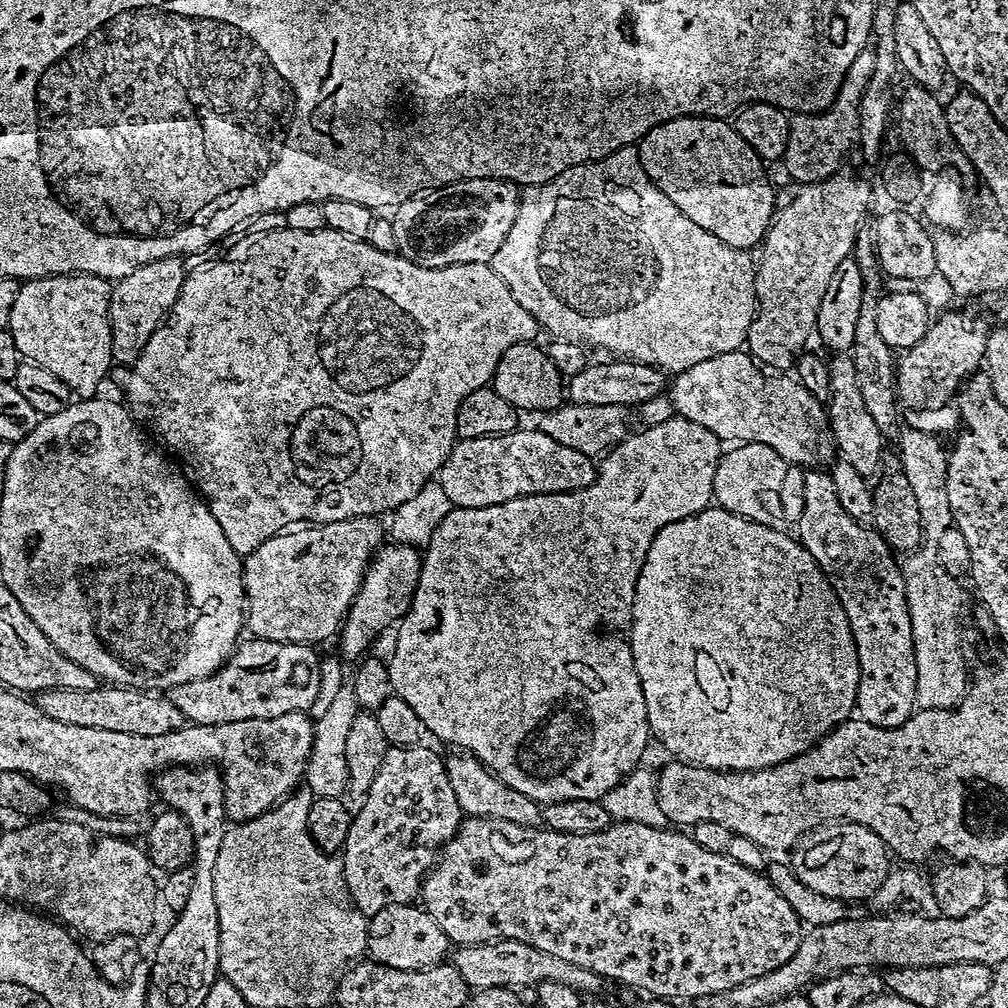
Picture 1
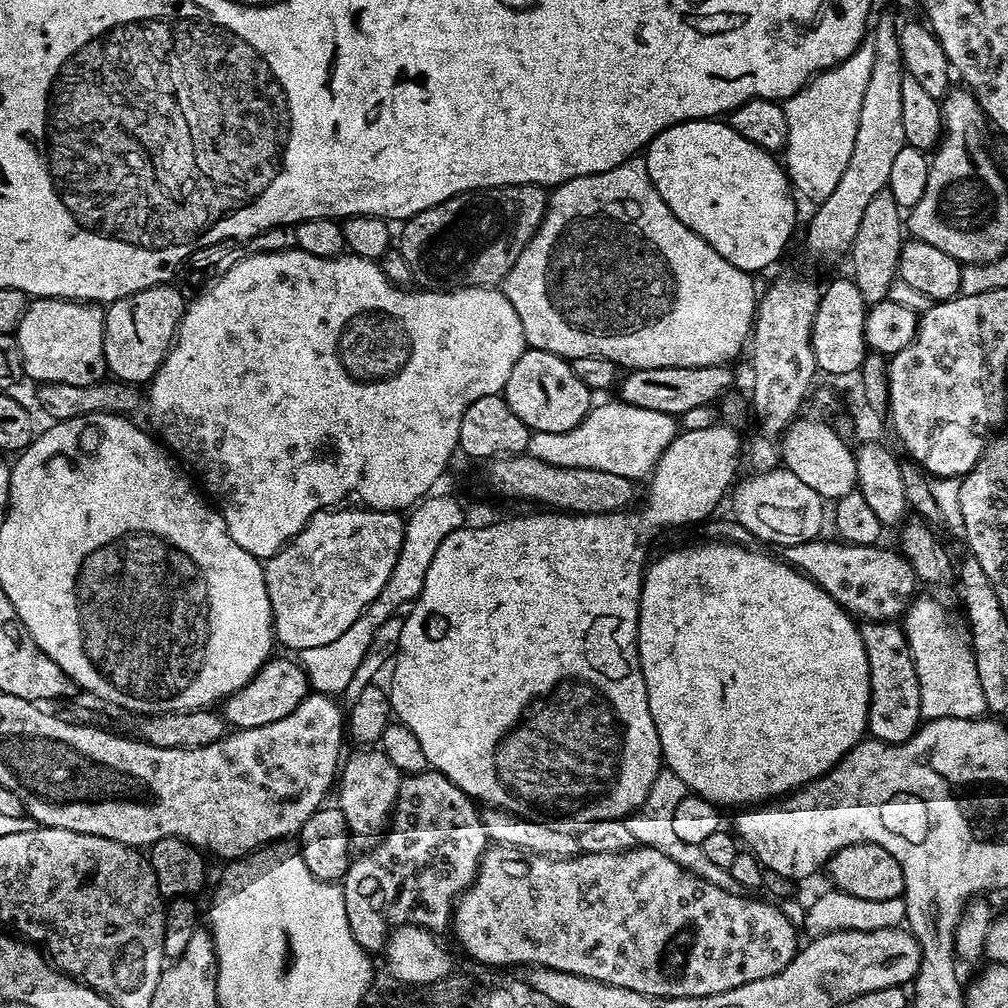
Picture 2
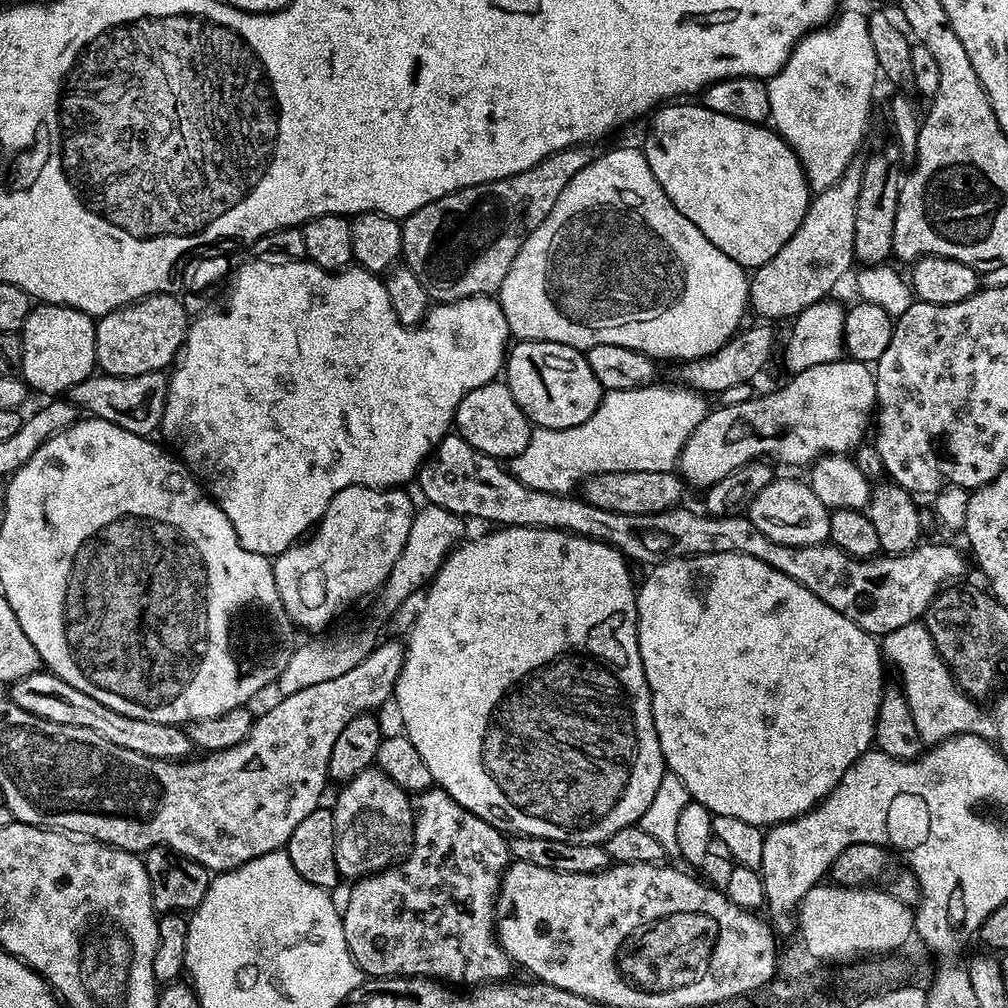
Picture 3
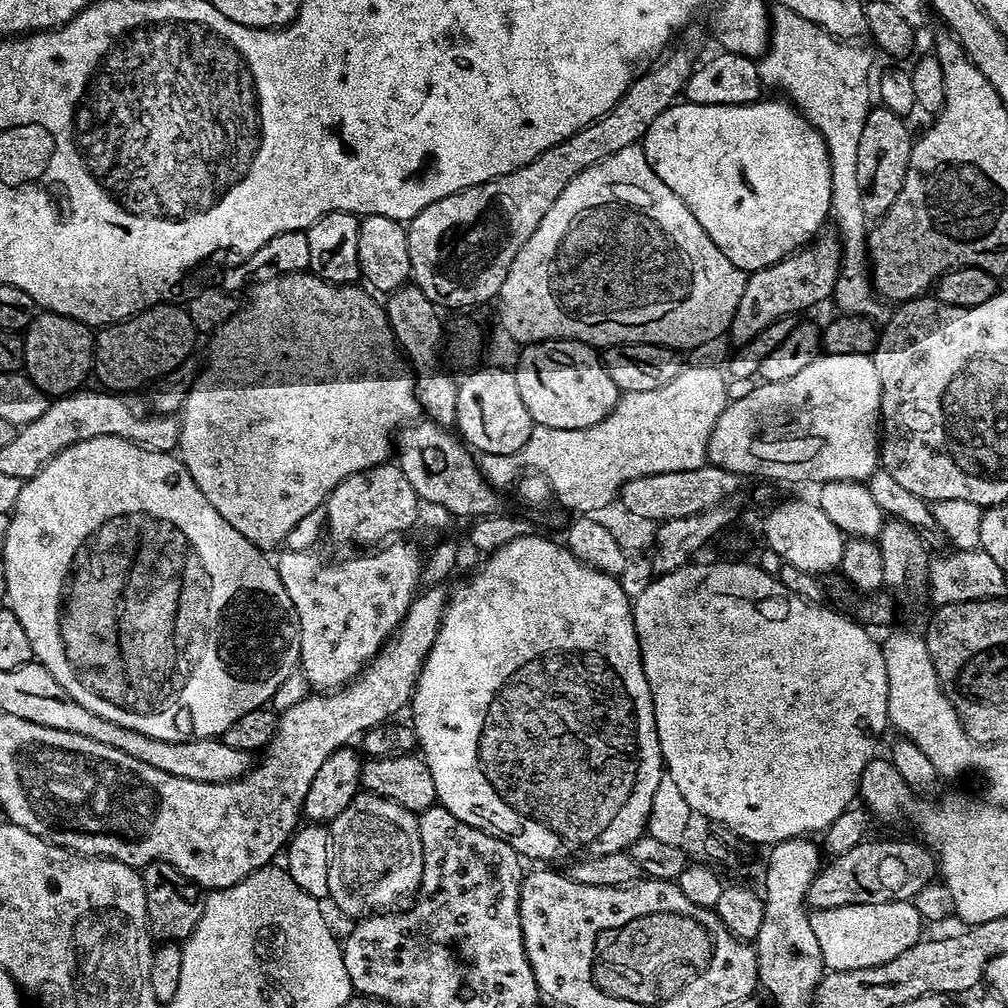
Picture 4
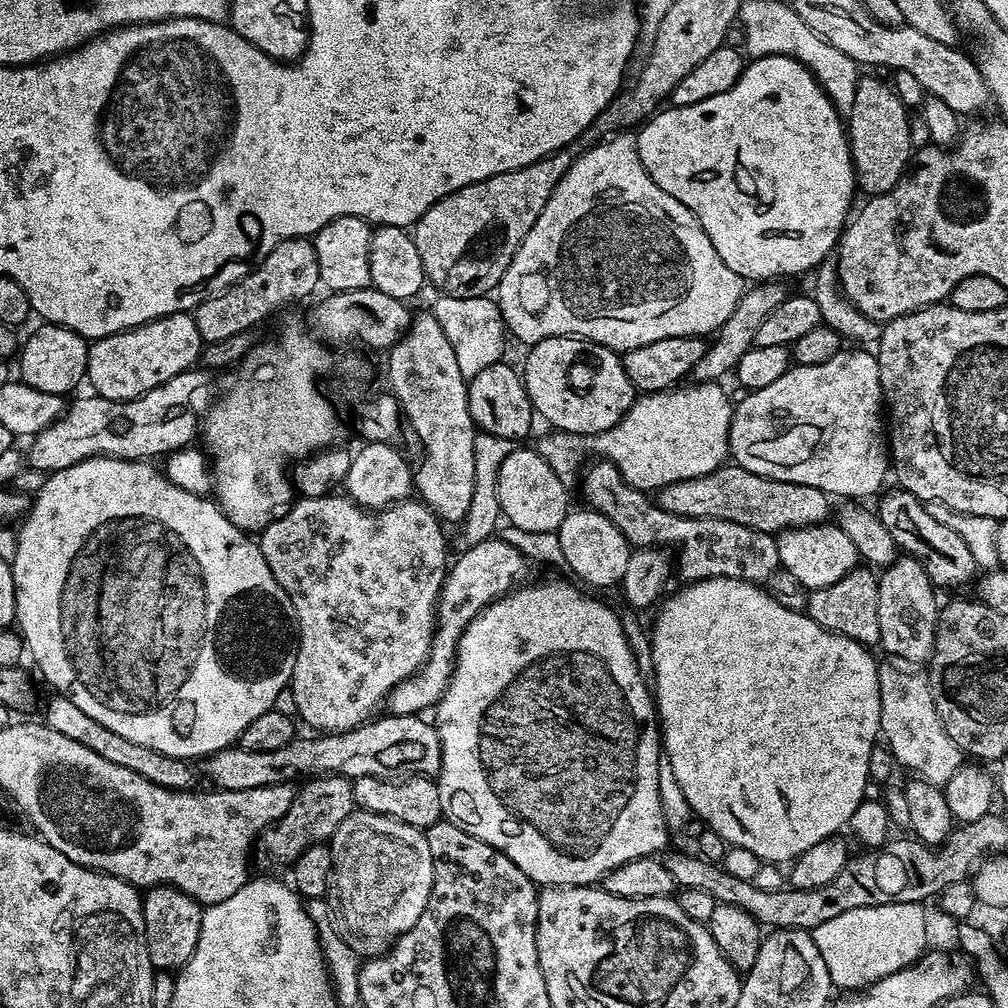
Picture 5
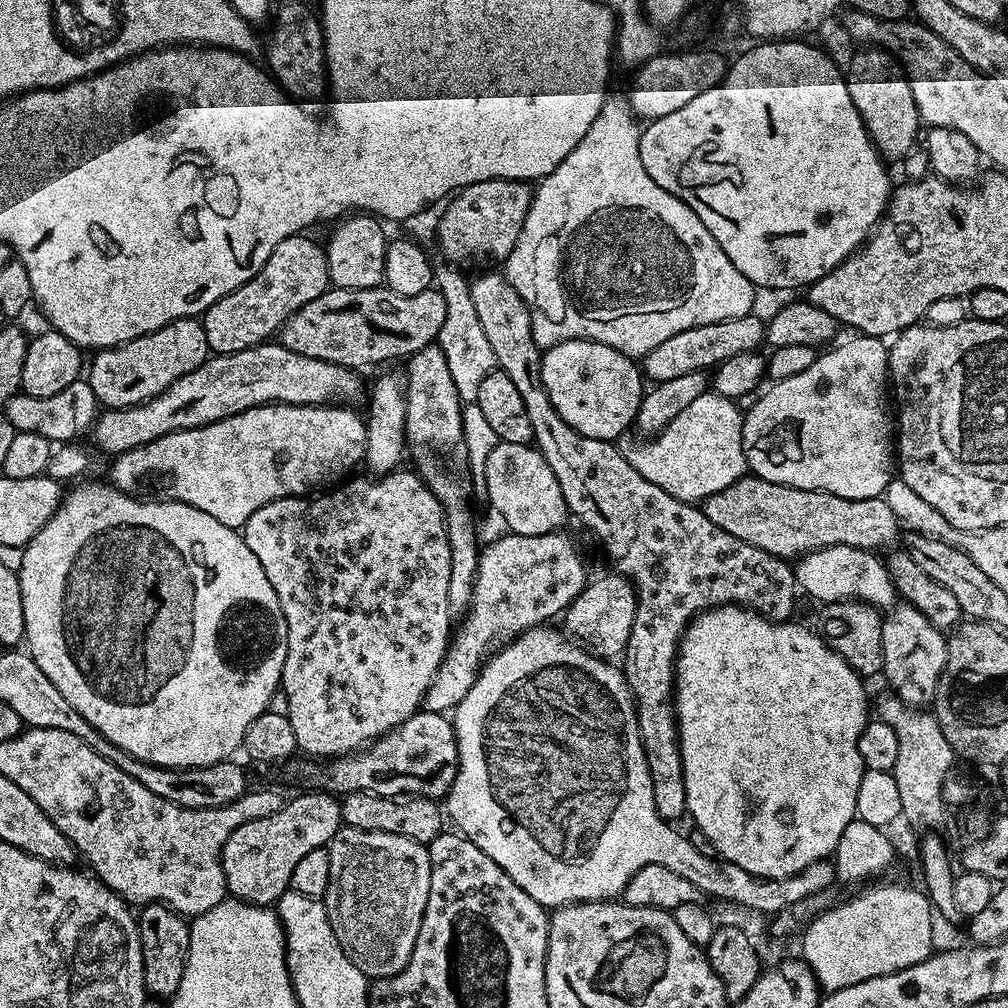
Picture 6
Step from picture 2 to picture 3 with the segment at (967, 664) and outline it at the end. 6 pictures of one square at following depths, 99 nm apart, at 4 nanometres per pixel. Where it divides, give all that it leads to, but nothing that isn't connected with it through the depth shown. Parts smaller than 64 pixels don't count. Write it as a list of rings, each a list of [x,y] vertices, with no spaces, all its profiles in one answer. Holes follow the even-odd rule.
[[[923,622],[898,626],[898,630],[886,633],[882,638],[882,652],[887,663],[891,667],[893,664],[897,674],[900,675],[899,687],[904,689],[904,697],[910,706],[910,714],[914,718],[914,726],[918,726],[918,734],[924,740],[925,745],[941,744],[943,740],[949,740],[952,736],[961,736],[962,734],[979,736],[981,732],[988,732],[988,724],[993,720],[993,717],[987,711],[984,713],[979,708],[981,705],[956,684],[952,672],[944,664],[944,660],[931,640],[927,626]]]

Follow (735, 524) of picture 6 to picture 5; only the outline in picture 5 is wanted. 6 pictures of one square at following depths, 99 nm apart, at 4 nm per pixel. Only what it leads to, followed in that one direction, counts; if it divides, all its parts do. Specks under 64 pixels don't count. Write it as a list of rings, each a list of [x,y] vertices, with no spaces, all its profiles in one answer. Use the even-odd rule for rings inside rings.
[[[735,462],[725,463],[716,472],[702,478],[690,478],[674,482],[659,489],[660,509],[686,518],[718,518],[738,522],[738,526],[750,526],[759,532],[779,534],[787,528],[805,528],[811,524],[823,524],[829,519],[828,493],[814,486],[802,486],[794,482],[782,482],[766,478],[740,467]]]

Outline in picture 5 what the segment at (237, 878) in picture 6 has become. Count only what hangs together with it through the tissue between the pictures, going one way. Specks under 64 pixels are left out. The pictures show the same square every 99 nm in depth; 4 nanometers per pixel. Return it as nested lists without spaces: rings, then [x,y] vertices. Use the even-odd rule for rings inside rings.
[[[318,776],[309,779],[299,785],[294,802],[290,802],[290,810],[282,814],[280,821],[260,833],[254,845],[255,855],[260,855],[264,864],[273,860],[276,864],[291,866],[310,846],[331,841],[334,830],[346,822],[355,808],[354,790],[349,777]]]

